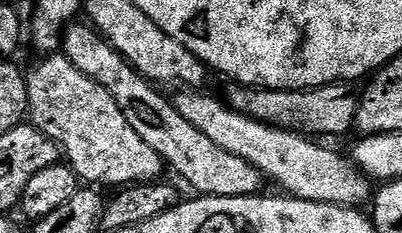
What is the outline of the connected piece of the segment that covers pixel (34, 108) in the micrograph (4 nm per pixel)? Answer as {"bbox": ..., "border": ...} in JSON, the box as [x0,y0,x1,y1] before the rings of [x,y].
{"bbox":[27,56,167,188],"border":[[[45,56],[30,69],[27,74],[29,84],[29,113],[28,121],[39,128],[47,136],[51,136],[61,148],[64,161],[72,166],[82,183],[92,184],[94,187],[113,186],[112,188],[124,188],[142,182],[155,182],[166,173],[167,165],[164,159],[151,148],[151,144],[145,143],[135,128],[127,124],[127,116],[119,112],[119,104],[95,80],[83,76],[75,64],[68,62],[63,56]]]}

